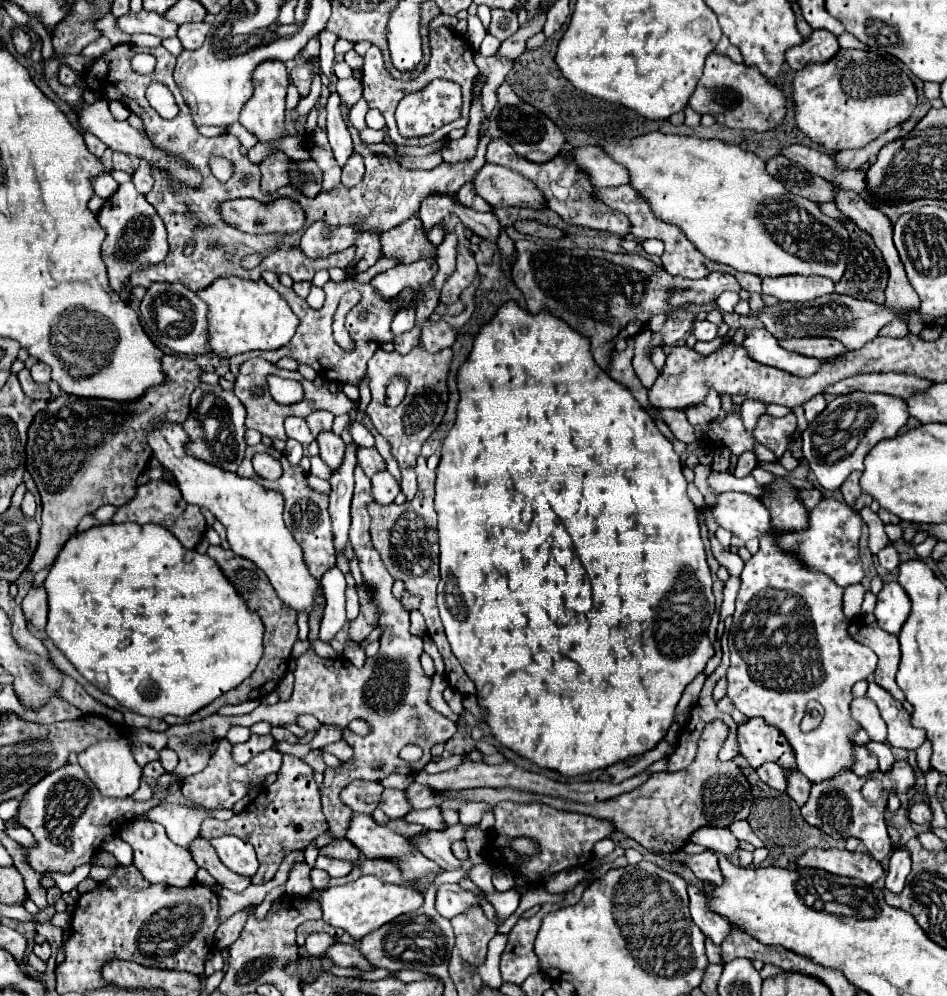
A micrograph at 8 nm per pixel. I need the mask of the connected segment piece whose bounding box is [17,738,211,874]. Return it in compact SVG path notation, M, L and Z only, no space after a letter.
M171 738L169 744L179 754L179 764L173 772L165 772L157 778L157 790L147 802L137 802L133 798L113 800L101 796L101 792L97 792L97 786L89 780L89 776L77 762L67 762L57 768L57 772L51 772L49 776L41 778L41 782L33 784L33 788L29 788L29 792L23 796L17 812L19 824L35 836L35 846L25 848L25 860L29 862L29 866L39 874L73 872L75 868L87 864L93 858L93 854L101 848L101 842L107 836L119 834L125 822L139 818L149 812L149 808L161 804L171 784L179 782L179 778L183 780L195 772L201 772L207 766L211 742L201 746L199 742L183 744L179 738Z

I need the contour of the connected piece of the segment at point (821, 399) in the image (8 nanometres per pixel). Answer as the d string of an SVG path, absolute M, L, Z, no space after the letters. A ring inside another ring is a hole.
M817 394L815 398L811 398L809 402L805 402L803 404L803 408L805 408L805 418L811 422L815 416L819 416L821 414L821 410L827 406L827 402L825 402L825 396L823 394Z

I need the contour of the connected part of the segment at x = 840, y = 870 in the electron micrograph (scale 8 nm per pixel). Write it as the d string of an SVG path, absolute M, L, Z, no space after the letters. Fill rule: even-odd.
M809 850L799 860L799 866L811 866L819 870L827 870L831 874L857 878L865 884L875 884L883 876L883 868L869 854L847 852L847 850Z

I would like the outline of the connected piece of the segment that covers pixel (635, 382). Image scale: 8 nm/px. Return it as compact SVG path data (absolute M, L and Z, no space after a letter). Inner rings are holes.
M625 348L623 352L613 352L613 360L609 362L607 374L613 380L617 380L623 386L627 386L641 406L651 406L649 400L647 400L647 390L643 388L643 384L639 382L637 374L633 372L631 360L633 360L633 348Z

